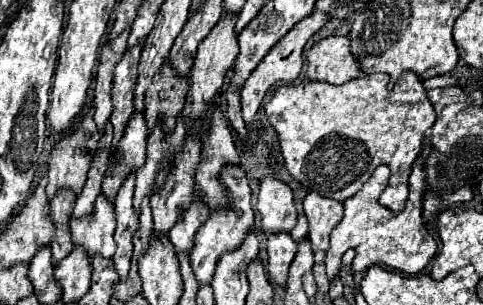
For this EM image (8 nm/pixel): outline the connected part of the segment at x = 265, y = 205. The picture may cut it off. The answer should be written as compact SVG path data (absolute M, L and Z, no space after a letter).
M277 178L261 180L257 210L261 214L265 234L291 232L297 224L297 210L293 204L291 188Z

